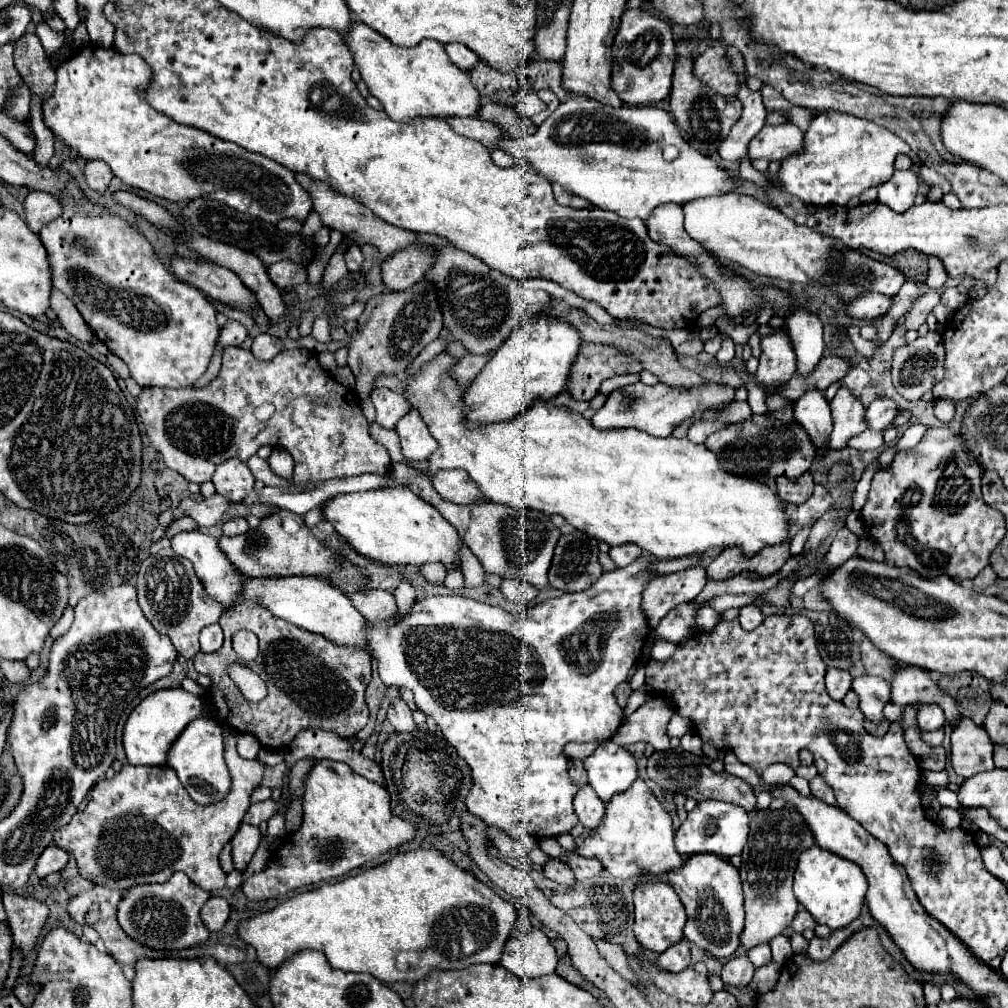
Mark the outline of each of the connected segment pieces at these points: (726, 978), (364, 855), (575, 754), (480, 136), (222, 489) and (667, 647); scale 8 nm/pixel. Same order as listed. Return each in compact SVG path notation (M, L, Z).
M741 954L741 956L733 956L723 966L721 978L729 986L749 986L751 978L753 978L753 972L755 972L755 966L751 964L751 960L745 954Z
M317 762L305 780L301 828L293 832L277 856L271 856L263 872L245 878L243 892L249 900L267 900L307 884L345 876L353 868L411 842L415 832L411 822L393 818L383 786L355 774L345 762Z
M571 742L565 746L565 754L569 758L579 758L583 760L591 750L595 750L599 746L599 742L587 742L587 744L577 744L577 742Z
M447 118L447 122L451 126L455 126L455 132L467 138L473 138L477 142L481 142L483 146L489 148L497 148L499 142L503 140L503 132L497 124L481 120L481 118Z
M229 458L227 462L223 462L215 468L211 482L215 484L215 488L221 496L237 502L253 490L255 478L253 478L251 470L247 468L247 464L239 462L237 458Z
M655 638L653 650L651 650L651 656L653 656L655 660L667 660L673 652L675 652L675 644L671 644L671 642L667 642L667 640L657 640L657 638Z

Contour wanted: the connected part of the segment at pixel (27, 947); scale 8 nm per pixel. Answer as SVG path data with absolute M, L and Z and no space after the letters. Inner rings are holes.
M1 890L1 894L9 926L13 928L13 946L23 954L23 958L27 958L47 922L49 908L43 900L35 900L31 896L25 898L9 890Z

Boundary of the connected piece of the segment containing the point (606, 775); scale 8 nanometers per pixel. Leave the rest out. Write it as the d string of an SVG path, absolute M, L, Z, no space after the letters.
M603 742L591 756L583 760L589 784L603 802L625 792L637 778L635 758L615 742Z

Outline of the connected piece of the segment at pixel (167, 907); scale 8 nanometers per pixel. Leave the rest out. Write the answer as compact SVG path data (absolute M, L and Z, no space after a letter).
M183 872L173 874L163 884L133 886L117 906L119 926L129 938L153 950L183 950L203 944L209 938L209 930L199 918L201 906L211 898L211 892L195 886Z

